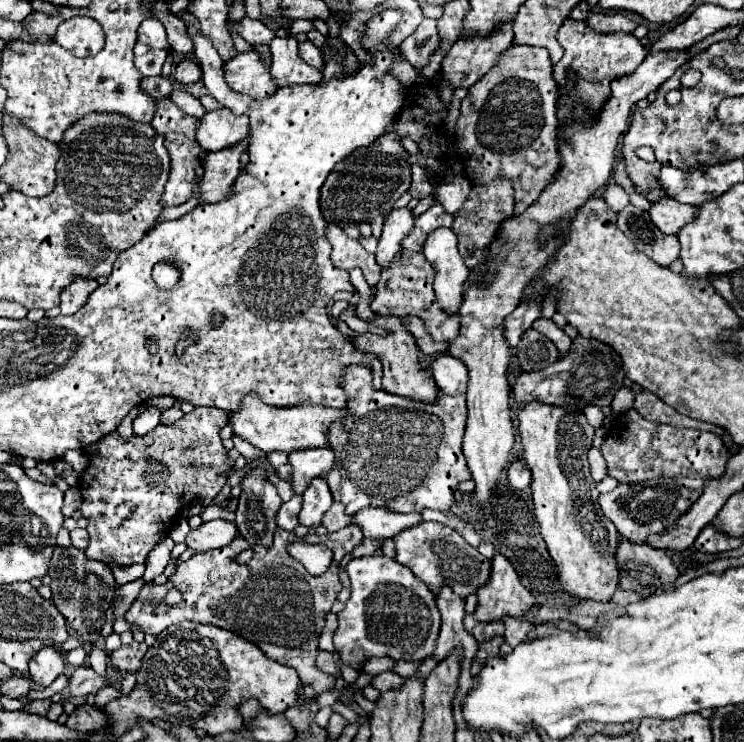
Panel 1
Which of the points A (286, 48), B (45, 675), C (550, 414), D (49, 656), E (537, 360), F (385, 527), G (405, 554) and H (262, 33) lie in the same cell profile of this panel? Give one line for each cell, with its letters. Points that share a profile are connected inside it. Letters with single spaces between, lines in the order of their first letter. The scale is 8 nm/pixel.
A
B D
C
E
F
G
H

